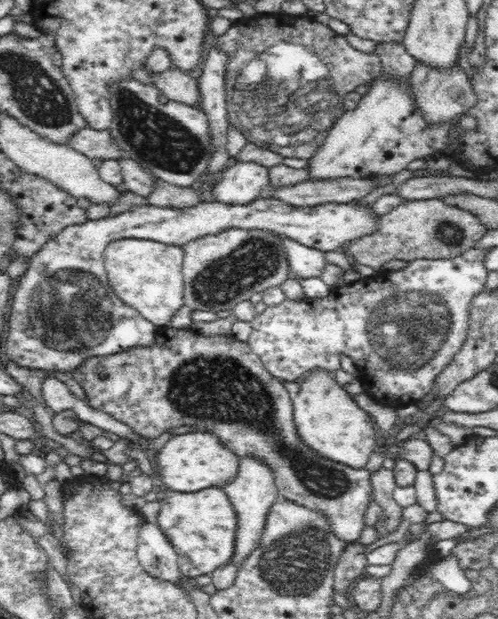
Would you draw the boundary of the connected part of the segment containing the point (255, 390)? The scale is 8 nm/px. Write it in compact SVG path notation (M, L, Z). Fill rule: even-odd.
M158 327L156 339L150 347L130 347L126 351L109 356L94 356L85 359L76 369L71 371L72 377L84 389L85 402L98 411L109 413L114 419L130 426L134 432L145 439L154 440L164 431L180 430L180 425L198 425L202 429L212 431L226 443L239 459L259 459L271 468L275 475L275 487L280 496L292 500L314 512L322 512L333 523L333 531L345 541L355 542L360 539L366 529L364 514L373 501L371 473L368 469L354 470L346 465L336 463L332 459L318 456L302 443L293 421L293 401L286 390L284 381L274 377L264 366L262 360L252 351L247 342L229 335L204 337L189 328ZM114 367L124 369L124 375L130 379L130 391L124 393L120 401L110 399L108 395L98 393L98 385L106 385L102 373Z

